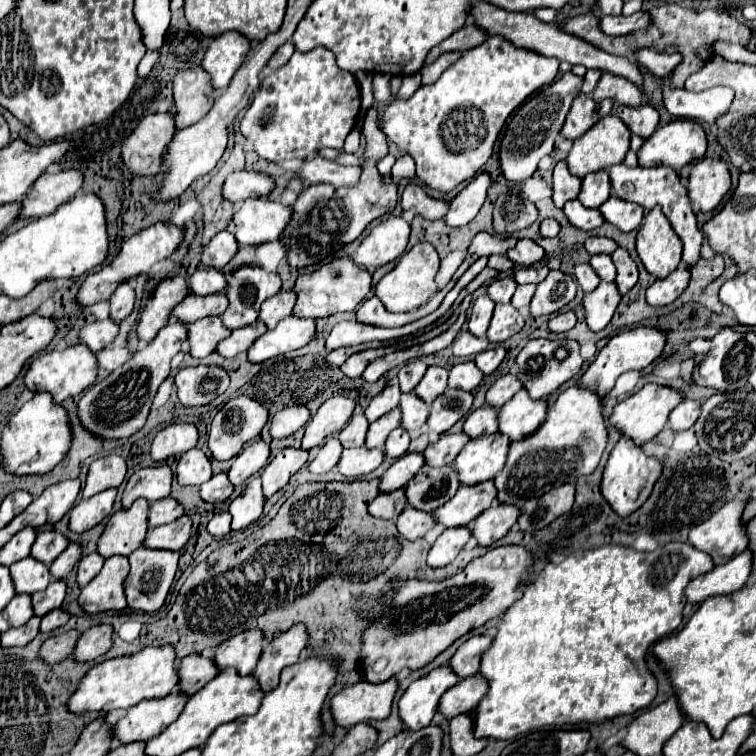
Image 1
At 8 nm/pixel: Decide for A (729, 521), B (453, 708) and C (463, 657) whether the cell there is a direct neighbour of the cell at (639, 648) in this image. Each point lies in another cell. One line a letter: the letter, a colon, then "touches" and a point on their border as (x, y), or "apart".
A: touches (703, 551)
B: touches (486, 691)
C: touches (483, 654)

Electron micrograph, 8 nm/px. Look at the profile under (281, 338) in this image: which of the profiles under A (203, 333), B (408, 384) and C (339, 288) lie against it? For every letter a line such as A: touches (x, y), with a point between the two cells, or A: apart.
A: apart
B: apart
C: touches (303, 317)

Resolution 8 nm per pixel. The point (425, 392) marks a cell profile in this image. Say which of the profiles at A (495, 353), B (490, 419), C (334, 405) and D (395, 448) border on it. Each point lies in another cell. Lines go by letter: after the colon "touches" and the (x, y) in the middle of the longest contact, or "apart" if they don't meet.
A: apart
B: apart
C: apart
D: apart

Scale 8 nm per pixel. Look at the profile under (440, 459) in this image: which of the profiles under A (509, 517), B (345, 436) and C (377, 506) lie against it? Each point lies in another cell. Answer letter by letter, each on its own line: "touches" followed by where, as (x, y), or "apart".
A: apart
B: apart
C: apart

